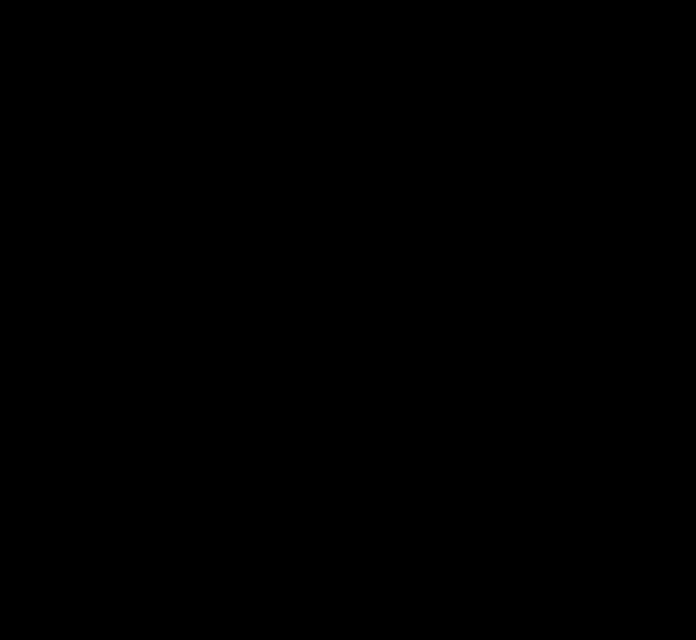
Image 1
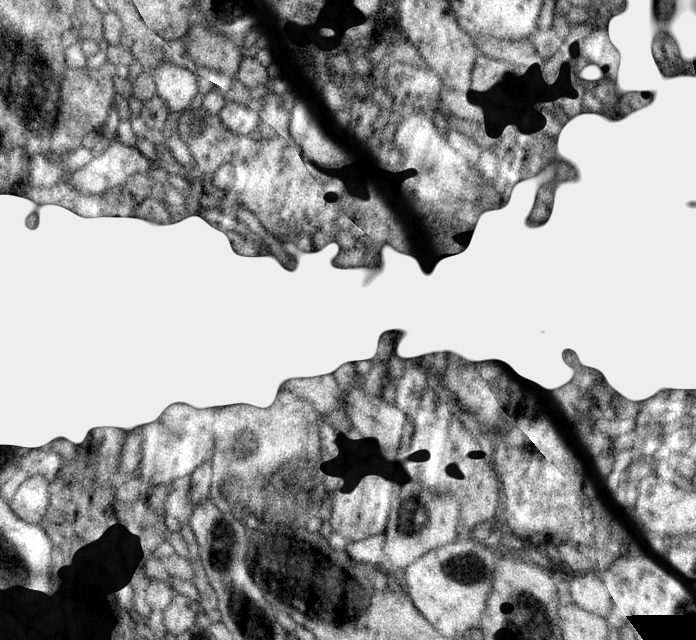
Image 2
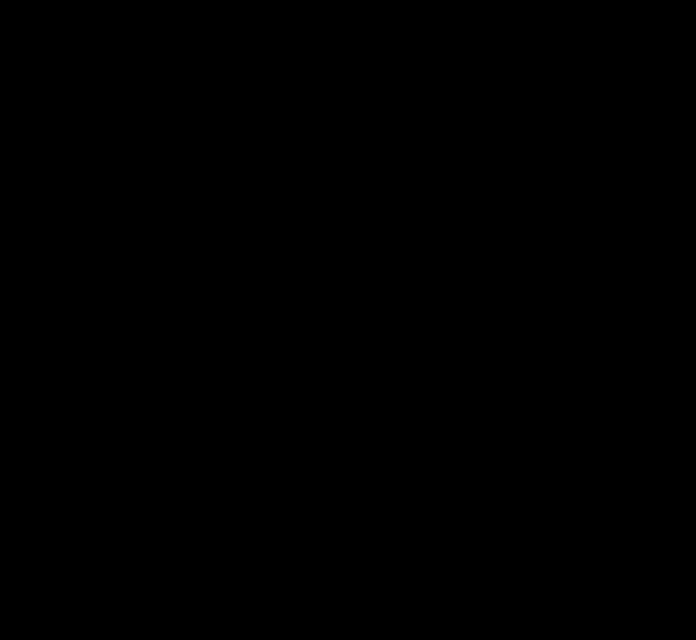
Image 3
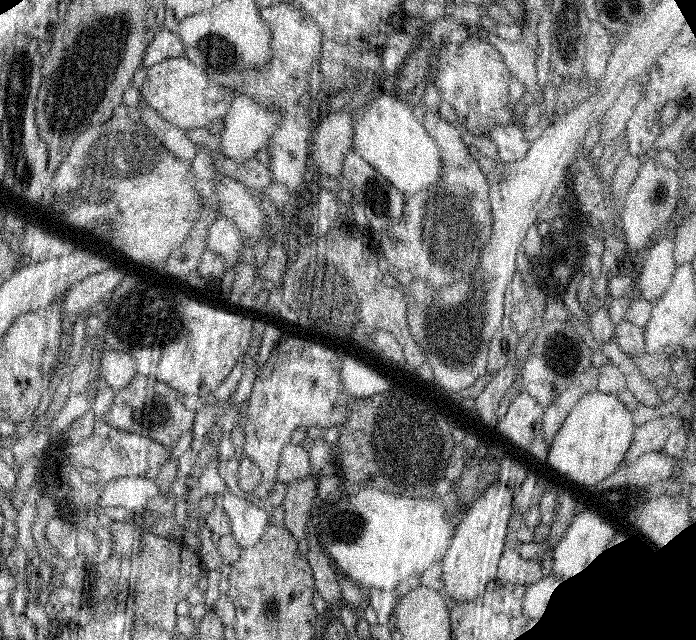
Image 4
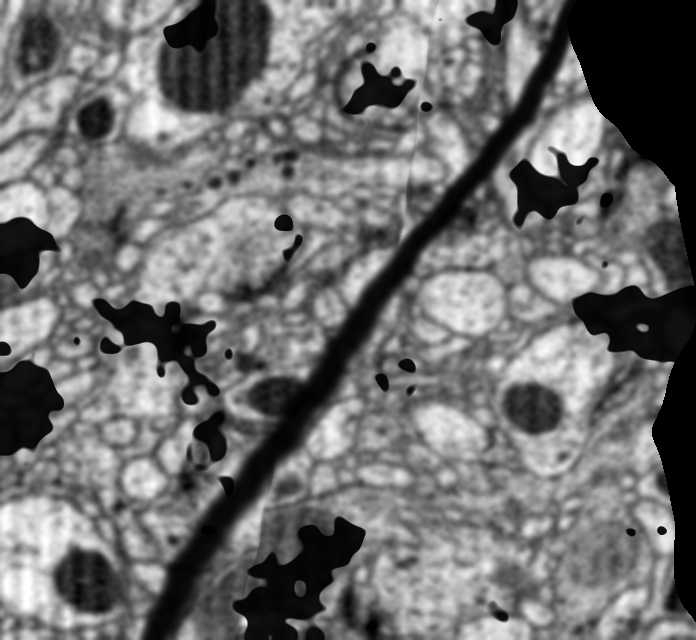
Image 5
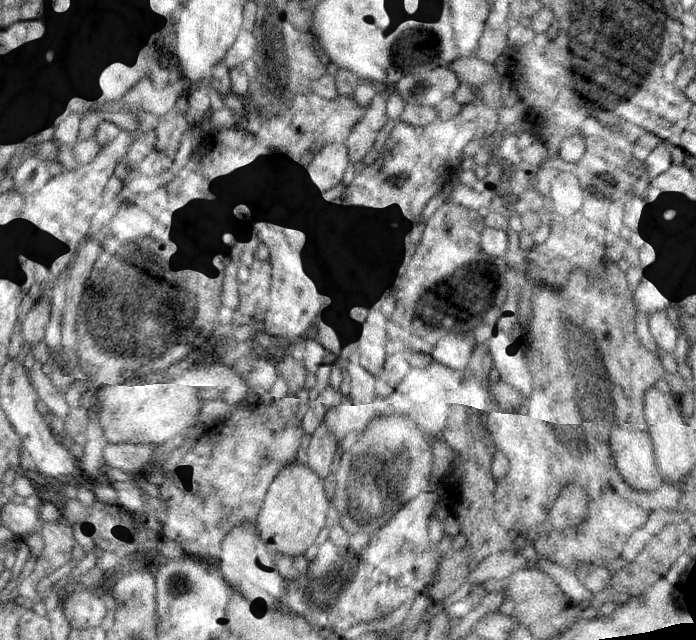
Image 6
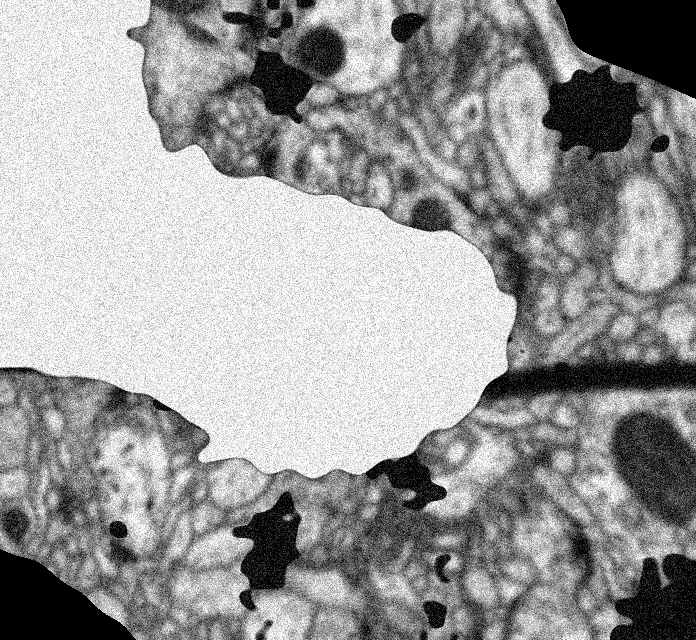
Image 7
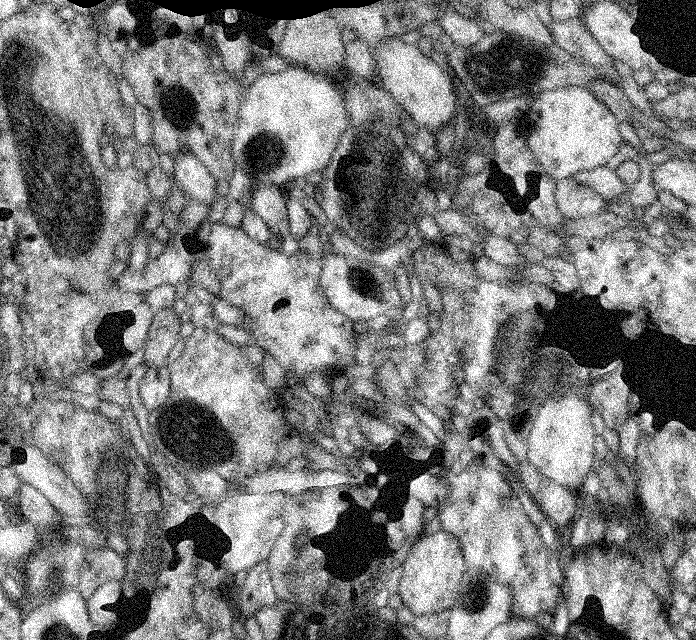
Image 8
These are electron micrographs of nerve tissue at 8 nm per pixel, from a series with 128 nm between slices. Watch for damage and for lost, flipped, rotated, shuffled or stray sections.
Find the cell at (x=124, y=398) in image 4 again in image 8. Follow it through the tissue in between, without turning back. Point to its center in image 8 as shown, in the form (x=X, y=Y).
(x=163, y=331)

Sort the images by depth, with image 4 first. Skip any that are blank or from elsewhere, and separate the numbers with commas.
4, 2, 8, 6, 7, 5

